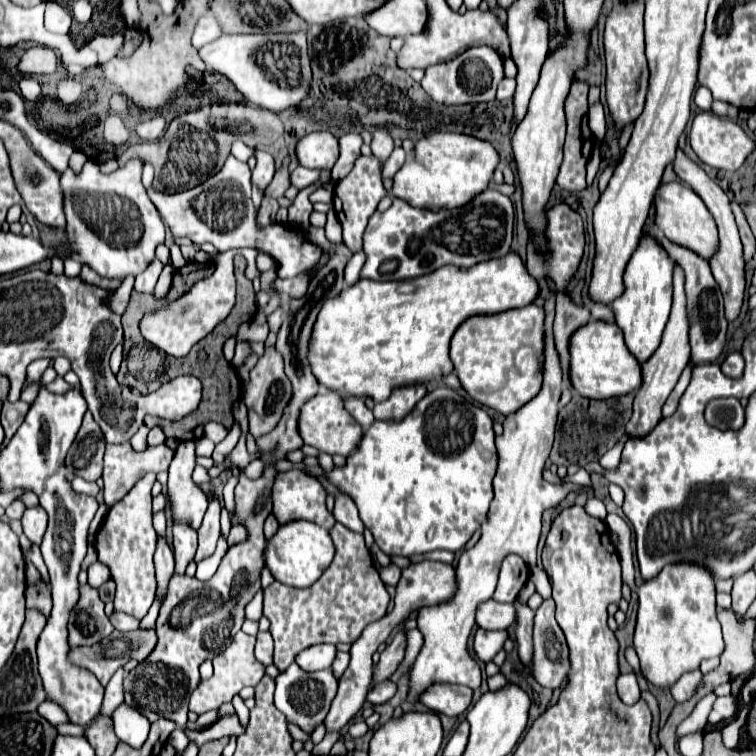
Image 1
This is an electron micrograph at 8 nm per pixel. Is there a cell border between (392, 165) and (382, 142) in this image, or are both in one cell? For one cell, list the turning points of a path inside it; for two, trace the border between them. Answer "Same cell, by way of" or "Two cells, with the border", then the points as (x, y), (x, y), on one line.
Two cells, with the border (383, 164), (388, 160), (388, 158), (392, 154), (394, 147)

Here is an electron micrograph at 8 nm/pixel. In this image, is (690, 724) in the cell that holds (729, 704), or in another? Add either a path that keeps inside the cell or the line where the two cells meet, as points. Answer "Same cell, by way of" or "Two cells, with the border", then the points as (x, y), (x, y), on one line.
Two cells, with the border (708, 728), (707, 718), (709, 718), (709, 712), (711, 712), (711, 708), (713, 708), (713, 702), (715, 702), (718, 697)

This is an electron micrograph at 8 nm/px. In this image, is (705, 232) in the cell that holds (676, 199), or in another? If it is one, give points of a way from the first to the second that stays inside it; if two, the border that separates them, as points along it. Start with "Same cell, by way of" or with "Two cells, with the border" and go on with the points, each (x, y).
Same cell, by way of (693, 217)

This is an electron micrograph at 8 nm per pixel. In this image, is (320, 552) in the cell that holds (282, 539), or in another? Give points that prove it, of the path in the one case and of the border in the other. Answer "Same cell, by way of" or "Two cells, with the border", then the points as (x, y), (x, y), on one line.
Same cell, by way of (301, 538)

